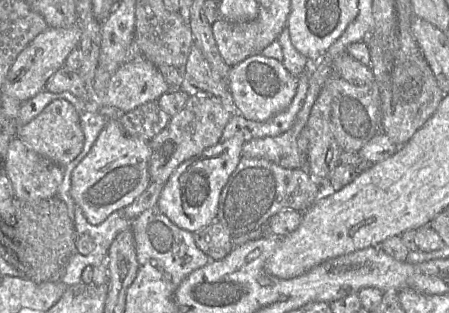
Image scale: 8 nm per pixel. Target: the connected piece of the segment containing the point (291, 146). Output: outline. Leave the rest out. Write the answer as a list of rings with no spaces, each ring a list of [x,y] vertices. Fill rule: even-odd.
[[[291,129],[276,137],[252,139],[243,145],[241,156],[267,159],[286,169],[307,169],[307,156],[298,147],[297,139]]]

